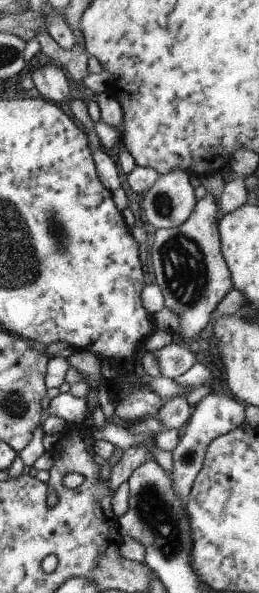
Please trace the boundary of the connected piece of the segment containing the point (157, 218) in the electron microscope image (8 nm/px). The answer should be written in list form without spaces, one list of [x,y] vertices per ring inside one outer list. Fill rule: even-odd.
[[[184,169],[160,173],[150,191],[144,193],[142,208],[146,221],[157,228],[183,225],[196,207],[195,189],[190,183],[191,174]]]

